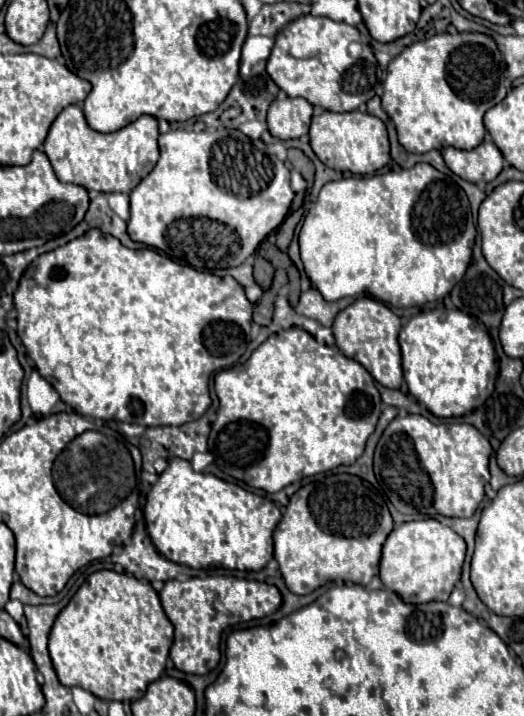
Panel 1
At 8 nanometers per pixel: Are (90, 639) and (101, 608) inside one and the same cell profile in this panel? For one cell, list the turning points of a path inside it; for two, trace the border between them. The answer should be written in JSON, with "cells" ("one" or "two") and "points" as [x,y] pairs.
{"cells":"one","points":[[85,635],[92,616]]}

